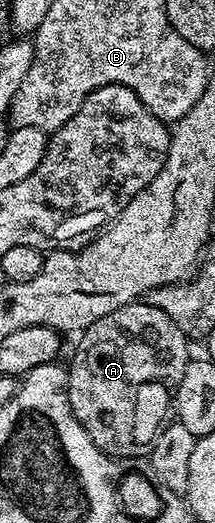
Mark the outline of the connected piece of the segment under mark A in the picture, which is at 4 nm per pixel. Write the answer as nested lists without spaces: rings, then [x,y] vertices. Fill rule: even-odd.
[[[137,300],[118,308],[90,324],[79,335],[81,346],[77,348],[72,363],[67,363],[68,399],[70,408],[90,436],[96,447],[113,460],[136,460],[139,454],[147,455],[158,431],[165,425],[162,415],[170,410],[174,392],[182,380],[190,361],[190,339],[166,312],[147,300]]]

